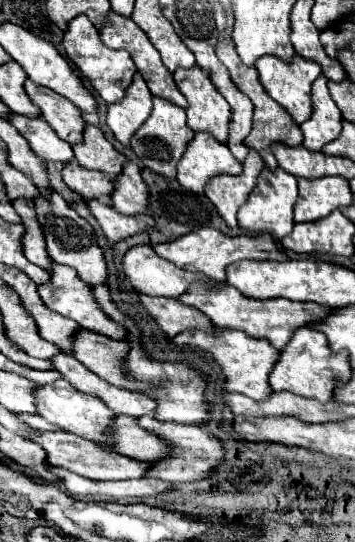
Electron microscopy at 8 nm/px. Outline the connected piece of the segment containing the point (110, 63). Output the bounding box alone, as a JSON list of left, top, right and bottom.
[63,16,137,102]

